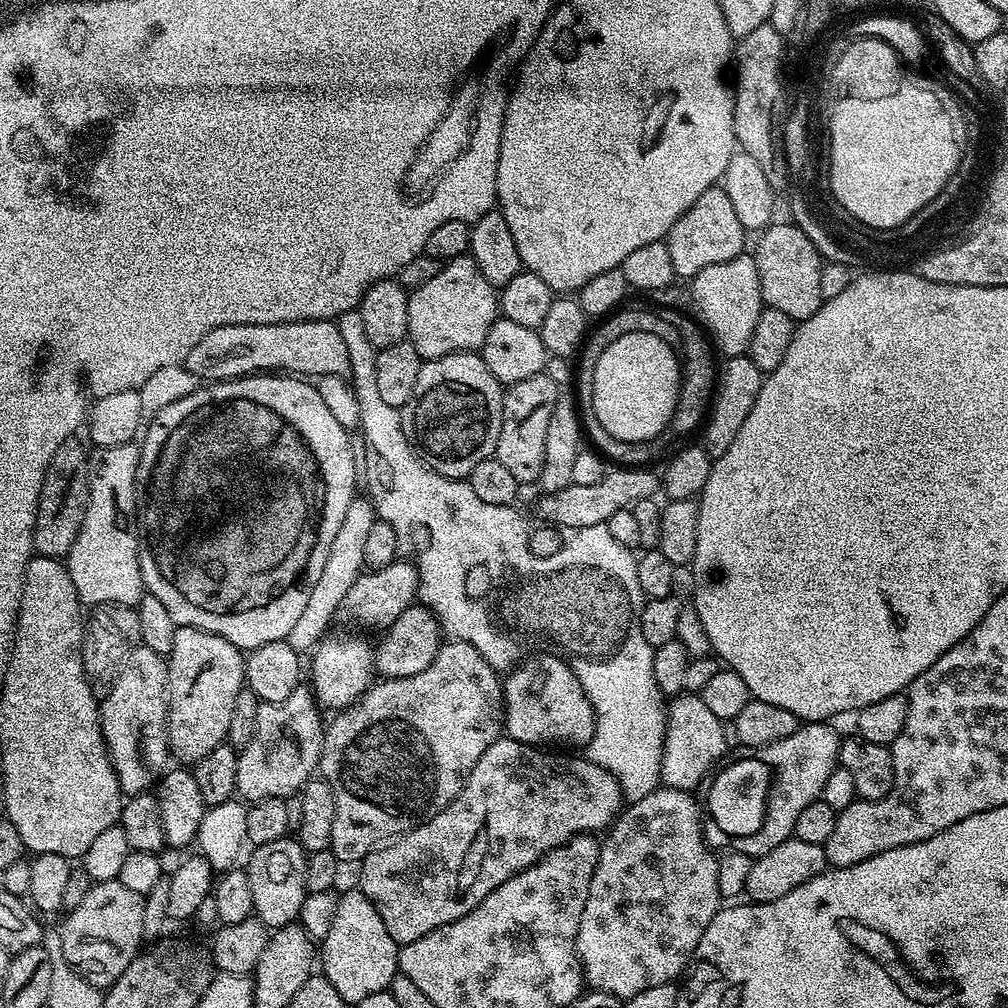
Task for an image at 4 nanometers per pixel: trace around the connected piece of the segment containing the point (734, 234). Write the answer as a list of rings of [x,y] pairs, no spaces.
[[[713,186],[704,191],[675,222],[668,231],[666,243],[670,250],[670,262],[674,262],[677,277],[691,278],[698,270],[706,270],[706,266],[714,266],[714,262],[730,262],[730,258],[741,255],[745,251],[744,236],[746,230],[742,222],[738,222],[738,213],[730,203],[723,186]]]

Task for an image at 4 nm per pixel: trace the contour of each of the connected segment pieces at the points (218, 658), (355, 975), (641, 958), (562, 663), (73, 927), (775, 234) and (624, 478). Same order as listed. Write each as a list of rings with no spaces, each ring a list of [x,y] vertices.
[[[177,627],[172,636],[172,653],[167,653],[168,665],[168,750],[185,765],[195,765],[197,760],[206,758],[228,739],[230,714],[234,714],[234,698],[238,698],[240,689],[245,687],[244,662],[241,649],[233,646],[226,638],[213,632],[204,632],[200,628]]]
[[[358,888],[348,890],[344,894],[342,892],[337,897],[334,923],[329,934],[322,938],[321,944],[320,966],[322,962],[322,974],[334,986],[347,1005],[355,1006],[372,994],[387,991],[392,986],[394,978],[391,976],[390,970],[399,973],[399,945],[390,938],[385,923],[382,922],[376,908],[366,898],[364,892],[361,892]]]
[[[661,786],[651,792],[646,798],[629,803],[619,813],[618,819],[611,825],[612,840],[604,840],[600,846],[598,866],[594,870],[594,878],[590,878],[590,890],[586,898],[586,906],[582,910],[582,922],[578,926],[576,953],[580,955],[580,963],[584,969],[584,979],[595,991],[609,992],[621,998],[637,996],[642,990],[650,990],[650,986],[662,986],[673,983],[687,969],[698,942],[702,942],[702,934],[706,934],[706,926],[716,916],[722,907],[722,897],[719,892],[719,864],[717,853],[708,849],[704,841],[704,828],[700,825],[702,808],[696,805],[695,795],[676,788]]]
[[[545,653],[518,664],[505,679],[505,733],[511,740],[537,746],[587,745],[596,728],[592,704],[571,665],[559,655]]]
[[[119,879],[102,881],[93,883],[82,902],[67,913],[58,943],[66,962],[86,982],[106,990],[141,951],[140,939],[146,936],[141,929],[144,900],[145,897],[122,886]]]
[[[773,222],[759,233],[754,255],[758,266],[760,298],[767,307],[790,314],[797,322],[809,320],[824,303],[822,294],[822,270],[824,264],[820,252],[806,238],[806,234],[795,223],[779,224]]]
[[[632,466],[627,470],[612,470],[602,478],[602,482],[598,482],[598,486],[578,486],[572,483],[566,489],[541,495],[540,516],[546,523],[557,524],[560,528],[568,528],[567,530],[608,524],[611,521],[611,516],[618,515],[623,508],[625,510],[631,509],[640,499],[655,497],[661,484],[661,477],[657,473],[655,476],[654,473],[647,472],[644,466]]]

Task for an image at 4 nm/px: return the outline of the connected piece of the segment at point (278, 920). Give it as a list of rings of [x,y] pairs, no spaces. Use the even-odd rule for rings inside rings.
[[[281,838],[253,847],[252,857],[246,864],[246,871],[253,894],[254,916],[269,930],[275,930],[293,923],[302,910],[302,902],[309,891],[307,888],[308,856],[299,839]]]

